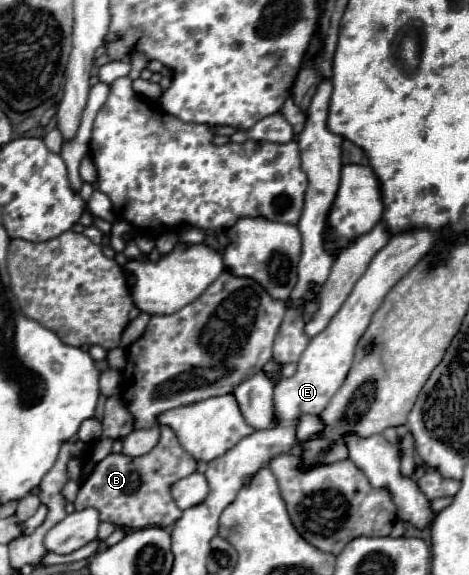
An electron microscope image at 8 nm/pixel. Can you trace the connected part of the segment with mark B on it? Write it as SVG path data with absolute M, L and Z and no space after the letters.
M161 426L161 440L151 452L137 458L129 458L125 454L107 454L101 462L97 462L91 476L81 484L73 504L75 510L95 508L101 522L111 522L115 526L129 526L133 530L147 526L167 528L181 516L181 510L171 498L169 490L177 480L193 474L195 468L195 458L181 448L175 432L167 426Z

